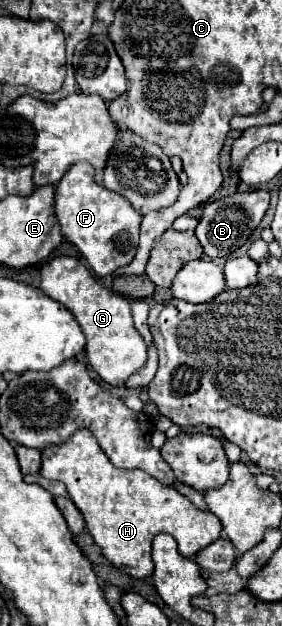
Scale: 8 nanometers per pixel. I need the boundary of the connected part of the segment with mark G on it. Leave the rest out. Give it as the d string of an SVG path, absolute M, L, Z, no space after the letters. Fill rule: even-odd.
M58 256L42 266L40 290L62 302L80 322L86 334L86 356L100 376L110 386L124 386L126 380L146 364L146 342L132 322L132 300L120 292L100 286L90 270L73 257Z

